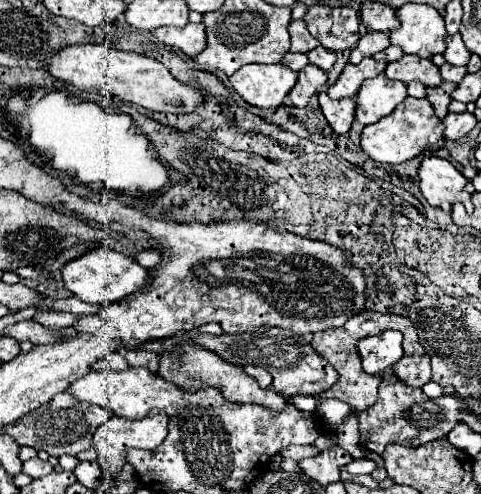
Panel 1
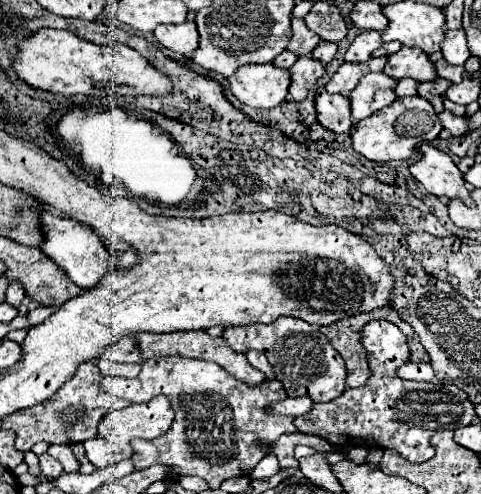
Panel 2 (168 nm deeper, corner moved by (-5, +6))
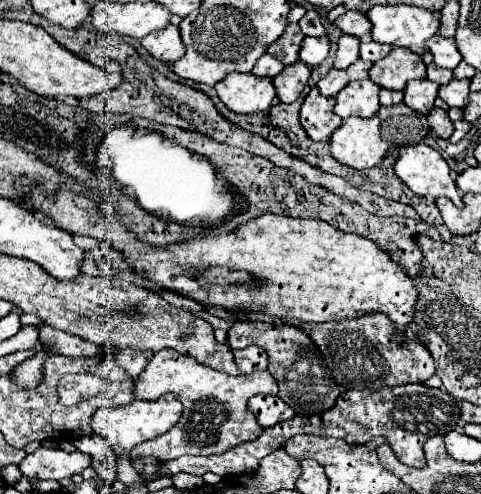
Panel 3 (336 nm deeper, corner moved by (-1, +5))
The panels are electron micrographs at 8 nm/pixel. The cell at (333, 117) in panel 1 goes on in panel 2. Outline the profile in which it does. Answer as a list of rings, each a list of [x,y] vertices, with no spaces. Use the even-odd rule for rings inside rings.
[[[318,87],[316,91],[316,111],[318,121],[334,131],[334,133],[350,133],[352,129],[352,109],[348,105],[348,97],[330,95],[326,87]]]

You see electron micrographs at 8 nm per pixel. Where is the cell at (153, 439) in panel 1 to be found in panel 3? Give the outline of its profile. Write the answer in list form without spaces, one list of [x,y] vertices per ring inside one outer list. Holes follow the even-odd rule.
[[[164,394],[164,396],[160,396],[158,400],[152,400],[152,402],[148,402],[148,400],[134,400],[134,402],[126,404],[126,406],[100,408],[92,416],[92,430],[96,434],[100,434],[112,446],[114,452],[128,454],[136,444],[166,434],[180,420],[182,410],[184,410],[184,406],[176,398],[176,394]]]

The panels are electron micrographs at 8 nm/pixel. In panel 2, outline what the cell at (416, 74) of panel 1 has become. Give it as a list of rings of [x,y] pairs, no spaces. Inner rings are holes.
[[[402,47],[398,53],[392,53],[388,57],[384,73],[396,79],[412,77],[420,83],[436,79],[436,67],[432,65],[430,57],[416,47]]]

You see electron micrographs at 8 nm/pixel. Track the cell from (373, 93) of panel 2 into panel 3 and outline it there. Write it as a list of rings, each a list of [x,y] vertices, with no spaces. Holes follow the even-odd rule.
[[[370,78],[360,80],[360,82],[350,82],[336,94],[336,104],[334,104],[334,114],[340,118],[348,116],[360,116],[360,118],[372,118],[380,104],[378,104],[378,92],[380,86],[376,86]]]

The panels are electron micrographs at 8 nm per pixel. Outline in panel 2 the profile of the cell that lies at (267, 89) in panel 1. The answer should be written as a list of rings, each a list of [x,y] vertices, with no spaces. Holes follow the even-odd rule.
[[[244,65],[238,73],[228,77],[230,91],[242,103],[256,109],[272,109],[286,101],[290,71],[268,65]]]

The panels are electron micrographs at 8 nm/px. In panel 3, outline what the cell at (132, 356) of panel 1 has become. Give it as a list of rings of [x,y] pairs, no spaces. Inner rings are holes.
[[[44,324],[38,328],[38,342],[44,348],[50,348],[54,354],[62,356],[72,356],[72,358],[82,358],[82,356],[98,356],[102,354],[102,348],[82,340],[80,336],[62,332],[62,330],[52,330],[52,326]]]

